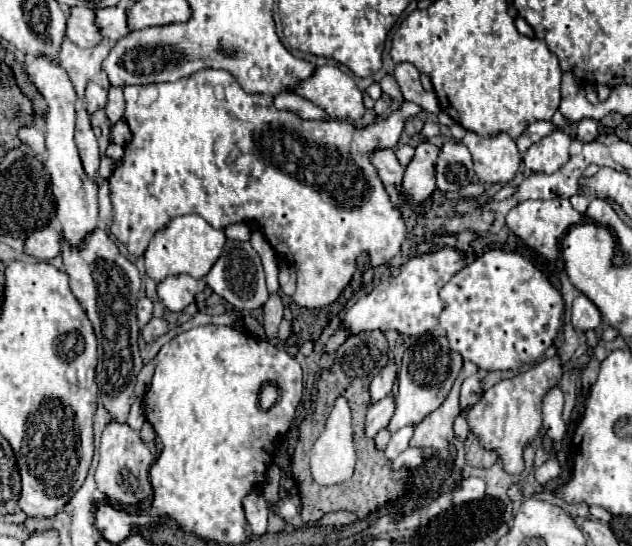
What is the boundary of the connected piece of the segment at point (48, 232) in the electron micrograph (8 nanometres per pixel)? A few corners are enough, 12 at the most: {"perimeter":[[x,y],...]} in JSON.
{"perimeter":[[54,229],[34,231],[24,241],[26,255],[52,261],[60,255]]}

